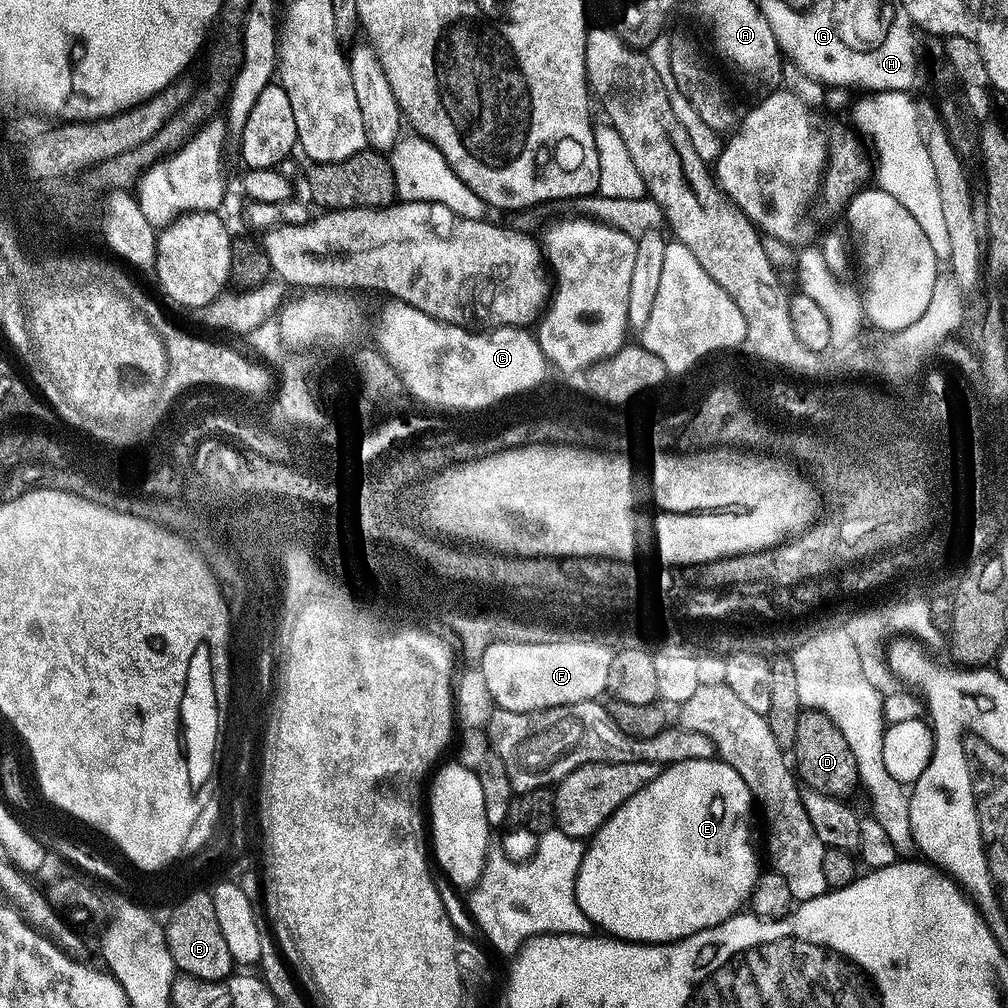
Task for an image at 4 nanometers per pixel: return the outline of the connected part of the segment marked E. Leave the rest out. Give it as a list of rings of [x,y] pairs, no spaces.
[[[719,758],[682,762],[665,767],[656,780],[650,782],[650,786],[634,794],[634,798],[630,798],[626,806],[619,808],[592,837],[584,853],[584,861],[576,883],[578,906],[601,933],[617,940],[626,940],[629,944],[674,944],[677,940],[684,940],[687,936],[704,932],[708,928],[717,928],[727,920],[733,920],[745,911],[762,872],[762,867],[760,868],[759,862],[756,861],[756,848],[752,845],[752,806],[754,808],[750,786],[743,781],[737,770]]]

